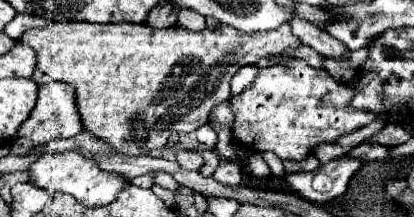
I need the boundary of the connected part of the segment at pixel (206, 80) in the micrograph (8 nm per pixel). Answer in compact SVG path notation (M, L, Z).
M63 21L49 23L39 29L27 31L19 43L27 43L37 51L39 65L33 79L37 85L51 81L67 81L75 87L77 107L85 131L105 139L111 147L125 155L143 155L149 149L163 147L167 143L165 129L173 133L195 131L205 125L215 105L229 99L229 81L243 67L259 59L271 59L283 51L301 47L301 39L291 33L291 27L283 23L273 31L241 33L229 25L217 29L189 31L179 25L165 29L151 27L147 23L87 23L87 21Z

